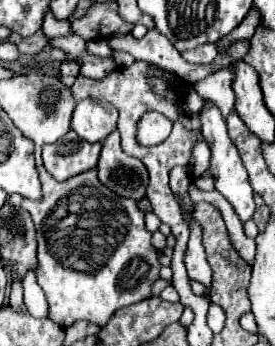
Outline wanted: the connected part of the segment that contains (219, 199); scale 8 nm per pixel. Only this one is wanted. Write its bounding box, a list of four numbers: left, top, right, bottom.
[188,184,256,264]

